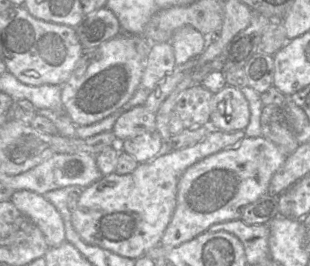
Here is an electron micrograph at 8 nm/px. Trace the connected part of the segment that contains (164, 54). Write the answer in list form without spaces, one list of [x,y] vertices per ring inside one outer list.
[[[170,42],[154,43],[149,49],[140,87],[150,92],[176,67]]]

